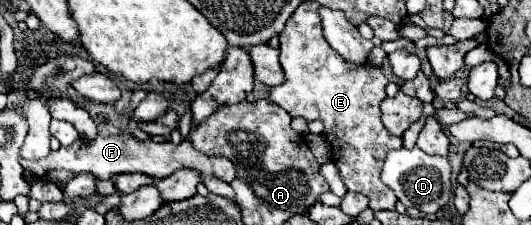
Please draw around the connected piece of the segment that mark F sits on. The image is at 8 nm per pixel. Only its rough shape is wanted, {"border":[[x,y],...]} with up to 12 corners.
{"border":[[111,123],[39,161],[19,157],[43,181],[77,173],[169,177],[181,167],[235,177],[229,159],[203,155],[187,139],[139,141]]}

